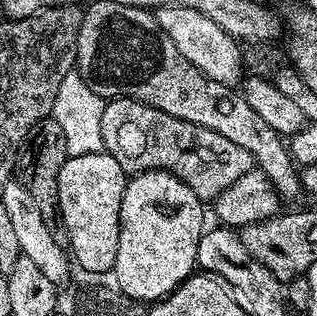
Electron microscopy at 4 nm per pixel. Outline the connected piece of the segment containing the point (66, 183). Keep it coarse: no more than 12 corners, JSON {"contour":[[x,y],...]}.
{"contour":[[109,152],[69,156],[58,204],[71,259],[116,267],[129,177]]}

